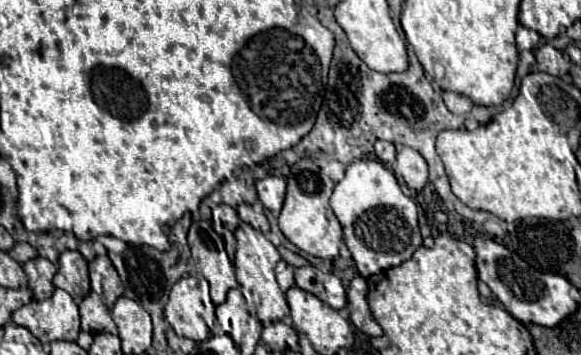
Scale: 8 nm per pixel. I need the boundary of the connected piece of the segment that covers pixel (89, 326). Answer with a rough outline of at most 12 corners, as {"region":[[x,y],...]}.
{"region":[[97,293],[79,303],[81,329],[117,333],[109,309]]}

